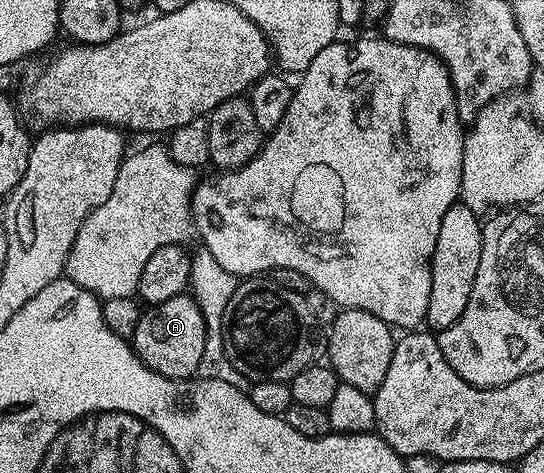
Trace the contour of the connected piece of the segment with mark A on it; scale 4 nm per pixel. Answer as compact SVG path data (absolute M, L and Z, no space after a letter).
M189 293L171 297L159 305L142 310L139 325L131 336L135 354L155 373L168 379L192 379L197 375L203 358L207 323L200 305Z

